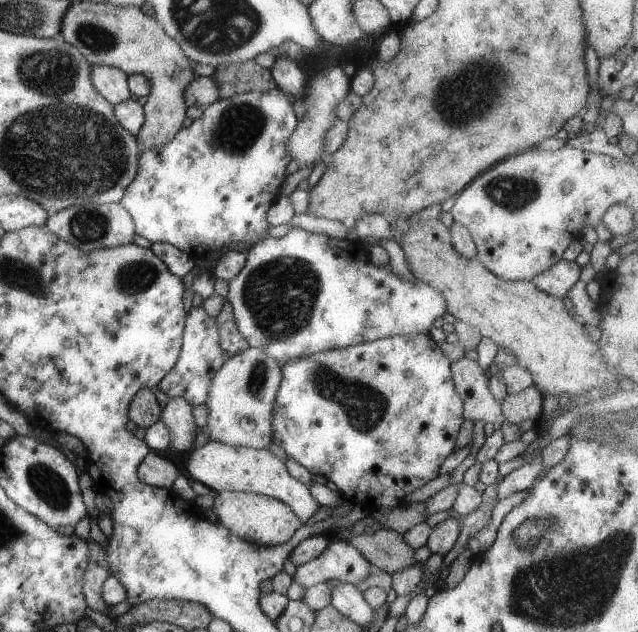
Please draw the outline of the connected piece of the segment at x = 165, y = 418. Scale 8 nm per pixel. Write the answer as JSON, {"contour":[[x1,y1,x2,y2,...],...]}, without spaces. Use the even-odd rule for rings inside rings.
{"contour":[[168,398,160,419,170,432,172,439,169,448,173,452,189,452,195,446,195,436,200,428,195,425,195,419,191,413,193,407,184,398]]}

